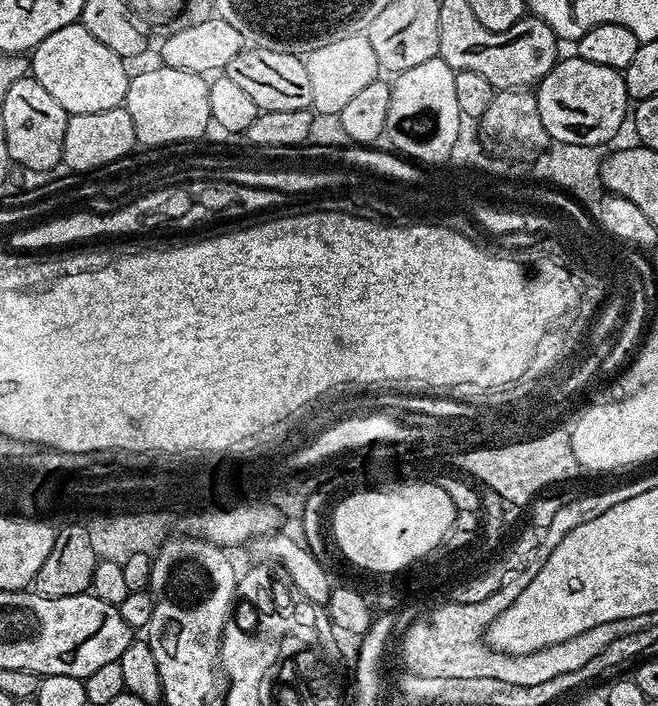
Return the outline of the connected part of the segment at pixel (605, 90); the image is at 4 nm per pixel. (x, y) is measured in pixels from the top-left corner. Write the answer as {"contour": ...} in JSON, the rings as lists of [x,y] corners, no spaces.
{"contour":[[[572,54],[570,56],[571,57],[569,60],[564,60],[564,58],[557,59],[556,65],[553,66],[552,69],[541,78],[538,87],[535,89],[536,105],[538,106],[538,118],[542,118],[542,126],[546,130],[549,141],[555,143],[573,143],[576,146],[600,148],[601,146],[605,146],[604,144],[610,143],[611,140],[619,134],[620,127],[622,127],[623,124],[625,127],[626,121],[630,116],[630,97],[628,95],[628,91],[626,90],[624,74],[623,71],[618,69],[610,69],[608,66],[600,66],[597,63],[584,61],[577,54]]]}

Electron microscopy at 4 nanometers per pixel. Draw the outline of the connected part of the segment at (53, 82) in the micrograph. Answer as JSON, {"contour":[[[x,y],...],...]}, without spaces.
{"contour":[[[79,22],[54,30],[30,53],[30,75],[54,97],[54,102],[71,115],[98,114],[98,110],[119,108],[126,98],[130,71],[125,57],[102,46]]]}

